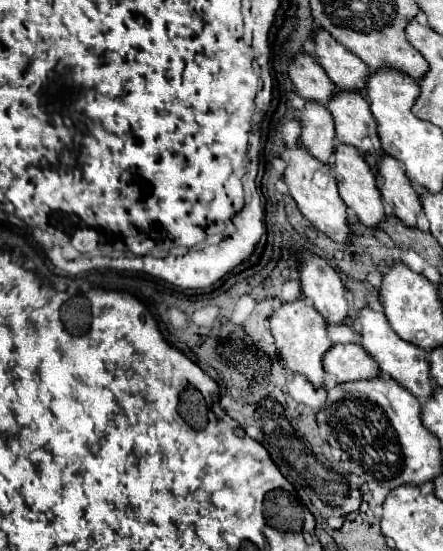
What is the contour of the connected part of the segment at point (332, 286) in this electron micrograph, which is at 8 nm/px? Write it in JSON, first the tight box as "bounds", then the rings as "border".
{"bounds":[300,252,350,324],"border":[[[300,252],[300,284],[304,298],[324,316],[330,324],[346,324],[350,306],[346,302],[346,288],[336,270],[328,262],[310,252]]]}

